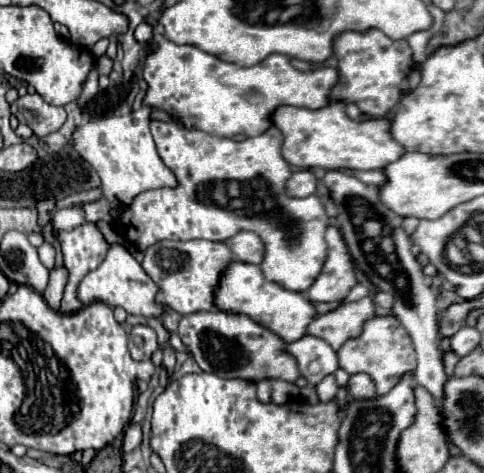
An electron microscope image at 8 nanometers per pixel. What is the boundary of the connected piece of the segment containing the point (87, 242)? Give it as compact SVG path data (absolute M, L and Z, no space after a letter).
M86 222L72 232L58 232L58 240L64 252L64 266L70 270L60 312L76 312L82 308L82 302L76 298L78 282L104 260L110 246L92 222Z

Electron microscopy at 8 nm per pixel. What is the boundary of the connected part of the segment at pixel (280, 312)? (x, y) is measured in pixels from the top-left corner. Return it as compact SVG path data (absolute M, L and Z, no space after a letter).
M232 260L232 264L224 268L224 276L220 276L220 284L216 288L216 308L226 314L244 314L256 320L260 326L278 334L284 342L300 340L306 334L306 326L316 316L316 308L304 298L304 294L290 292L266 280L260 272L260 266L244 264L238 260Z

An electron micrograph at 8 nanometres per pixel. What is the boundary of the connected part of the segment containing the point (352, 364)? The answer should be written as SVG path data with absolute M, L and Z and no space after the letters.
M374 316L372 320L364 322L362 334L358 338L346 340L342 344L342 348L338 350L338 362L340 368L346 370L348 374L356 372L368 374L376 384L376 392L386 394L400 382L400 378L406 372L414 372L416 352L412 348L412 338L408 336L400 320L396 320L396 316Z

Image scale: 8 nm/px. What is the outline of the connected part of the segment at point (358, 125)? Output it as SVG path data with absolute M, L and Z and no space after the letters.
M344 102L328 104L320 110L280 106L270 116L272 124L284 134L282 156L288 164L296 168L354 168L354 170L382 170L390 162L396 162L404 148L388 132L388 120L372 118L364 122L354 122L344 112Z

